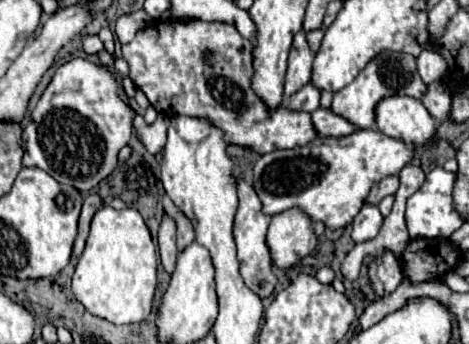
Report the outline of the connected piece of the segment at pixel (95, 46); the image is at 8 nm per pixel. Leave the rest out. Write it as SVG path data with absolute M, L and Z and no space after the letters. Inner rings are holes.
M81 35L81 43L83 43L83 49L85 49L87 55L99 53L103 49L103 43L97 35Z

